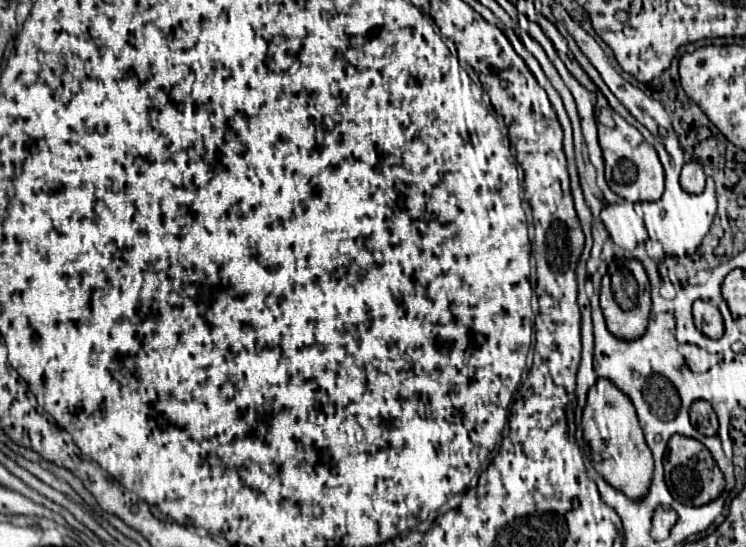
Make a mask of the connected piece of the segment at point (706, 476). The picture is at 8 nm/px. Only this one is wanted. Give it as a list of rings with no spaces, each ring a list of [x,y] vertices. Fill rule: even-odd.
[[[673,435],[669,439],[663,467],[665,467],[665,483],[669,487],[669,493],[673,495],[673,499],[677,499],[679,503],[685,503],[685,505],[705,505],[705,503],[717,499],[725,487],[723,473],[715,465],[715,461],[713,461],[711,453],[705,449],[705,445],[699,443],[697,439],[685,437],[685,435]]]

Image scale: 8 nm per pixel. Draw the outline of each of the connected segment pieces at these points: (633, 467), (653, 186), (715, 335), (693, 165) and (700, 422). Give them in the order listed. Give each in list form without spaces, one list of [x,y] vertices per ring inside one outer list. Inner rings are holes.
[[[605,377],[597,379],[595,395],[589,397],[587,409],[583,409],[581,427],[583,427],[585,443],[591,451],[591,463],[595,471],[615,489],[623,491],[627,497],[631,499],[643,497],[651,483],[653,457],[645,443],[631,399],[611,379]]]
[[[613,115],[613,119],[615,119],[613,129],[599,125],[599,145],[603,149],[605,177],[607,177],[607,183],[609,183],[611,191],[615,191],[619,197],[623,197],[631,203],[661,199],[665,173],[663,173],[659,157],[657,157],[657,151],[623,117]]]
[[[695,301],[693,303],[693,319],[697,329],[711,337],[711,339],[721,339],[723,337],[723,317],[721,311],[709,303],[709,301]]]
[[[697,159],[689,161],[683,165],[683,171],[681,171],[681,187],[689,193],[701,193],[703,187],[705,187],[705,171],[703,167],[699,165]]]
[[[695,401],[691,405],[689,417],[701,435],[715,435],[717,433],[717,417],[707,401]]]

